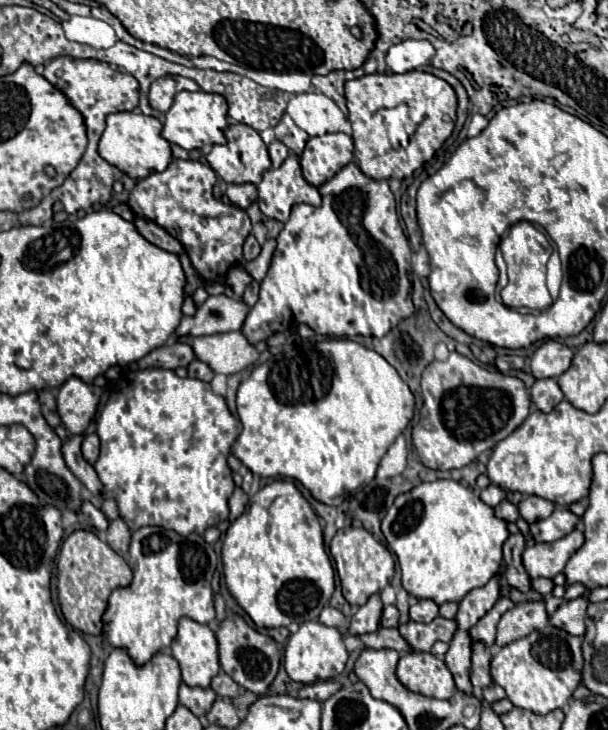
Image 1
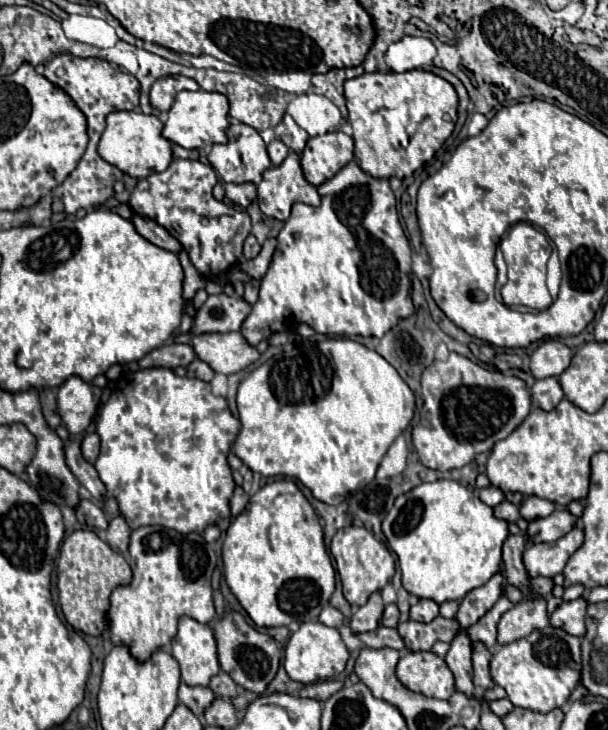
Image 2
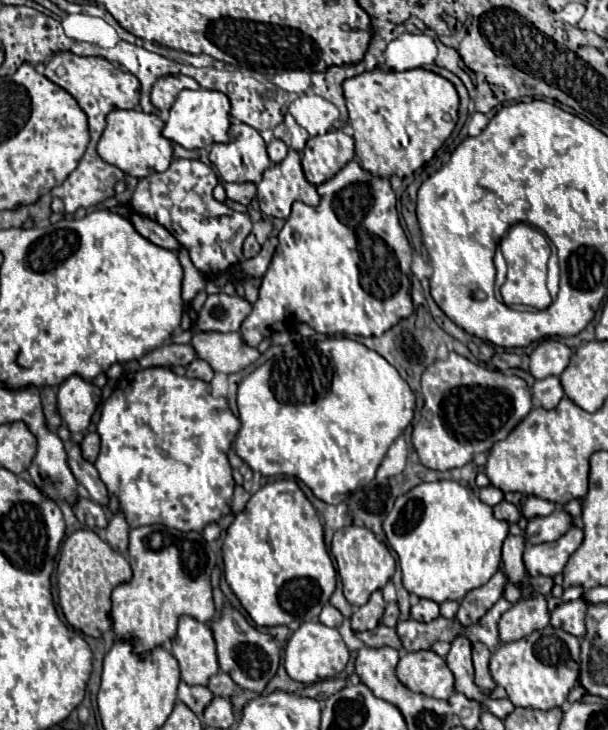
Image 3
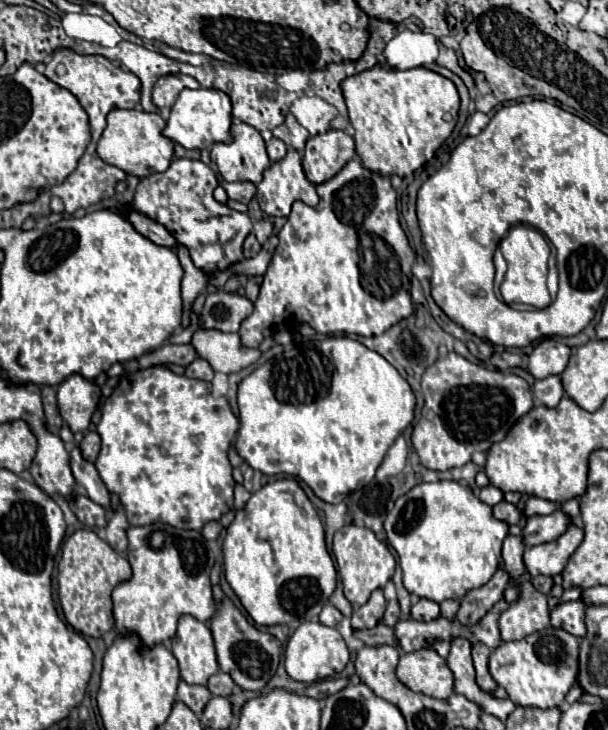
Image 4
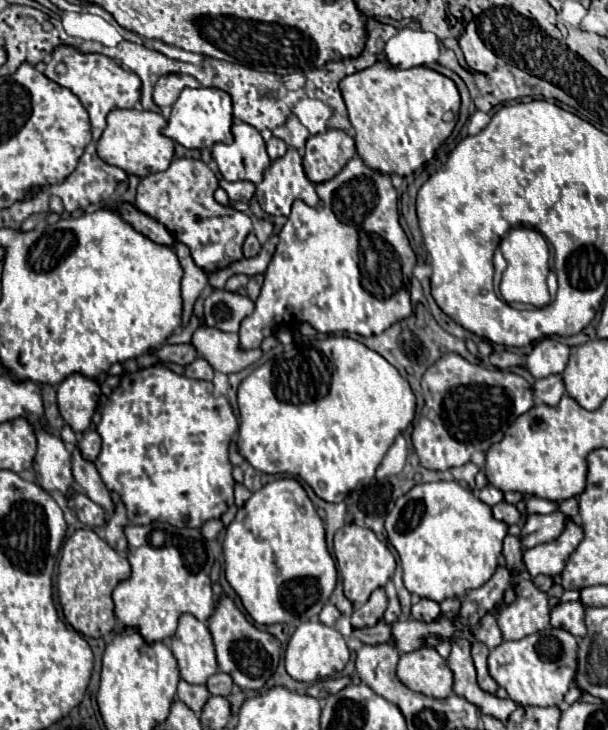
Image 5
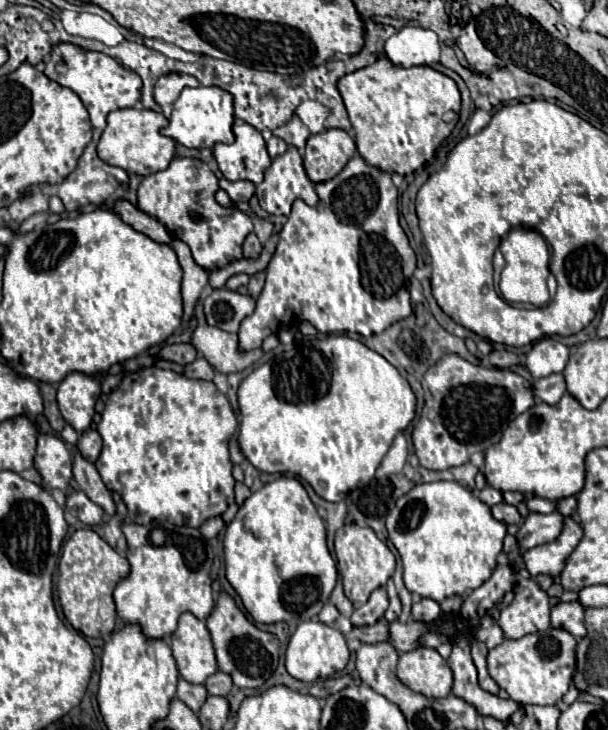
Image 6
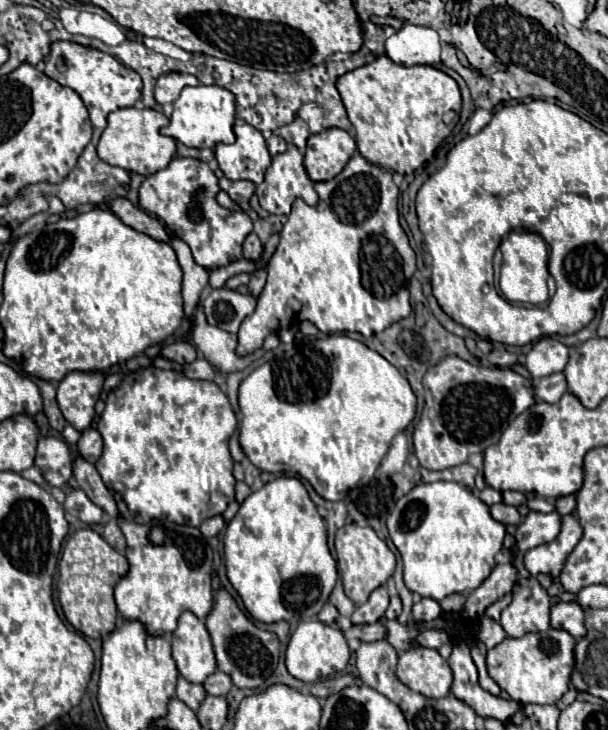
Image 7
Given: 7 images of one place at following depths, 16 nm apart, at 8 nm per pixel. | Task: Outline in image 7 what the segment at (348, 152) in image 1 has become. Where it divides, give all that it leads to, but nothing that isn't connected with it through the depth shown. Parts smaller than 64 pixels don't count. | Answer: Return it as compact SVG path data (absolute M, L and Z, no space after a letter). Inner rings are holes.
M328 128L308 138L304 166L314 182L332 180L354 156L356 142L342 128Z

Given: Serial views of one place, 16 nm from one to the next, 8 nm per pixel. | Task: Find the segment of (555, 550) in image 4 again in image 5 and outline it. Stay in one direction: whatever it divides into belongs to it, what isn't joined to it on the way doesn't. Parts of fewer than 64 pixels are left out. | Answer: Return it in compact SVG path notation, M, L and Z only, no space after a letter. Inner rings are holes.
M568 518L568 524L564 528L564 532L548 542L548 544L540 544L534 548L528 548L524 552L524 566L530 572L530 576L538 576L538 574L546 574L546 576L558 576L564 570L564 564L568 560L568 556L576 550L576 546L580 544L580 540L584 538L582 528Z

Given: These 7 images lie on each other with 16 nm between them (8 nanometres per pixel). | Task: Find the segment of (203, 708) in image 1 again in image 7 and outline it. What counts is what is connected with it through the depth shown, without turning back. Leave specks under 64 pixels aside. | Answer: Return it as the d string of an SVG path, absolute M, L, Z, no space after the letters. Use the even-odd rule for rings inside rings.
M178 676L178 684L176 684L176 698L178 700L182 700L192 710L198 710L204 696L206 696L206 690L202 684L192 684L192 682L184 680L182 676Z

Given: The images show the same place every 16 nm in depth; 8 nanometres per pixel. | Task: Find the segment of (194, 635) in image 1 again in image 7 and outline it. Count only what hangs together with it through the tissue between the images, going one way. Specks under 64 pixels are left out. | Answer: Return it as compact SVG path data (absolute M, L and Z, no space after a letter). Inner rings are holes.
M184 612L178 618L178 628L172 632L170 644L176 668L188 682L202 684L216 672L216 658L206 624L192 612Z

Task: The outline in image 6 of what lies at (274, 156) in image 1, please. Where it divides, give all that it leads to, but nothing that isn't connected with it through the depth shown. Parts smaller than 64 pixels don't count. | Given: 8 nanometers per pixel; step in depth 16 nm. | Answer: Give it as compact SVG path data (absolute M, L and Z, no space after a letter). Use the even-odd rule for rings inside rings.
M272 136L266 144L268 144L268 152L270 152L270 156L272 156L272 158L274 158L274 156L284 154L284 152L286 152L286 148L288 148L288 144L286 144L282 138L278 138L278 136Z

